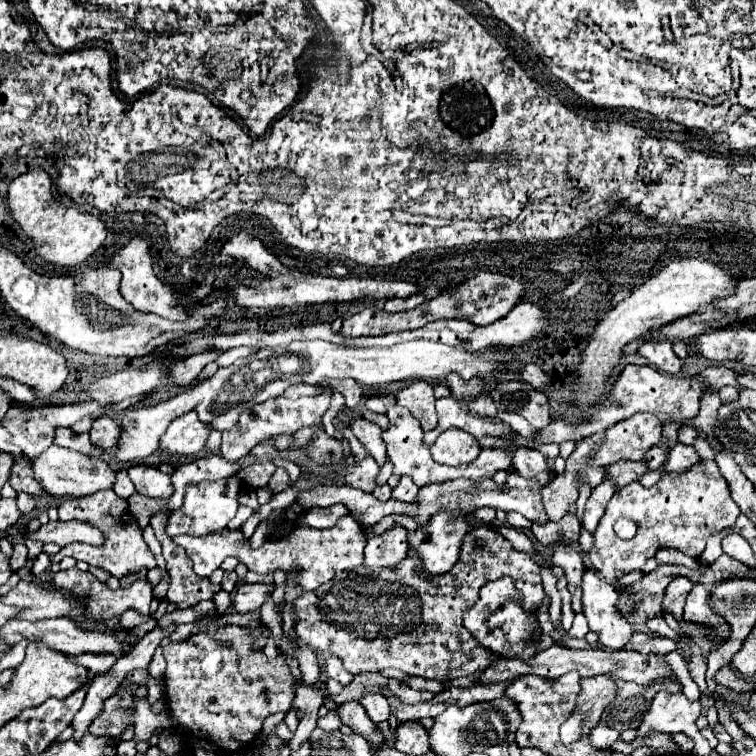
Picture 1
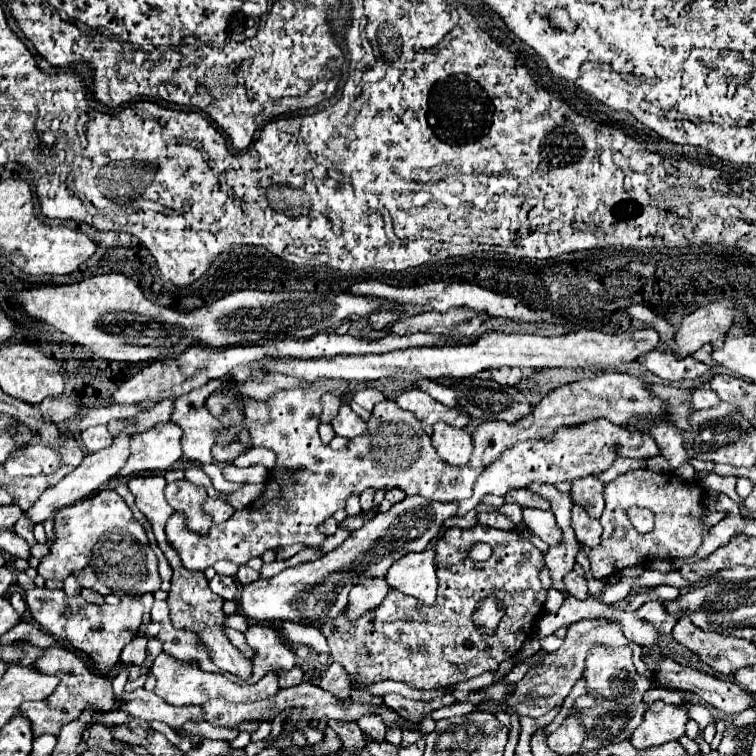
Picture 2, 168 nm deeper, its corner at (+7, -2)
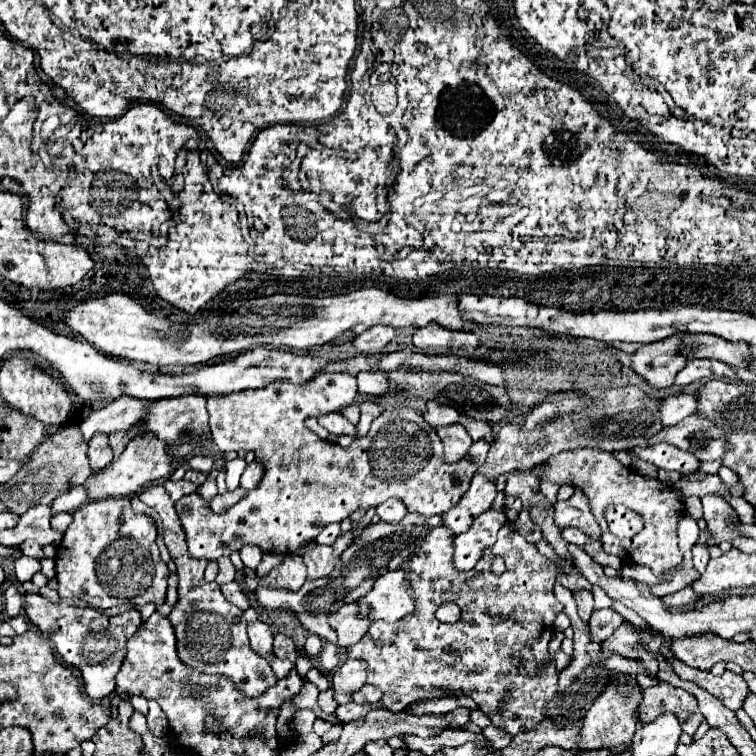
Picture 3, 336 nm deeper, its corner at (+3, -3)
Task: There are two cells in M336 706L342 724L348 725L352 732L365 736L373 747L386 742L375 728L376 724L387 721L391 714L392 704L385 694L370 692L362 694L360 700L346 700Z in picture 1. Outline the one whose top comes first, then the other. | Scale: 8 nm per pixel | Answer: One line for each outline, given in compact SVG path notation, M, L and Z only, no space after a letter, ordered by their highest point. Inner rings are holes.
M379 692L362 694L360 702L373 723L379 724L389 719L392 704L385 694Z
M346 700L336 706L342 724L348 725L352 732L365 736L365 740L373 747L386 742L382 733L376 730L376 724L366 715L360 700Z

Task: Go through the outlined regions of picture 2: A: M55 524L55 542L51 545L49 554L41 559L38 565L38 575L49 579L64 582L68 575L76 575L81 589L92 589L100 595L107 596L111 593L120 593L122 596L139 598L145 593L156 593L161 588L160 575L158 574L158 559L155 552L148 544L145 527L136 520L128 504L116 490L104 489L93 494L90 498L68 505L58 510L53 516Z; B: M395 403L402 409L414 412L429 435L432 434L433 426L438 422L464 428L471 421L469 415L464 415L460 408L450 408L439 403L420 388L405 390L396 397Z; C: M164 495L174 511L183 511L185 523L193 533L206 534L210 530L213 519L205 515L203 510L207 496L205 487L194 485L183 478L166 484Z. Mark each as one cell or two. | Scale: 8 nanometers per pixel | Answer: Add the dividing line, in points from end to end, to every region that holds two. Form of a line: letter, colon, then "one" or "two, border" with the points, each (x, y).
A: one
B: one
C: one

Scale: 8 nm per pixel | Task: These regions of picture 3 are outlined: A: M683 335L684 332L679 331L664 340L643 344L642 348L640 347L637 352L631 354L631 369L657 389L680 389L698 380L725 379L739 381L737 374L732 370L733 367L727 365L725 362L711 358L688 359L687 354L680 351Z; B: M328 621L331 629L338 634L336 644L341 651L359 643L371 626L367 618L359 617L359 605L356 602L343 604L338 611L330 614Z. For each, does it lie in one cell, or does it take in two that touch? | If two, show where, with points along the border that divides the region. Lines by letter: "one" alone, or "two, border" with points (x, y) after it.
A: two, border (688, 359), (675, 374), (674, 387)
B: one

